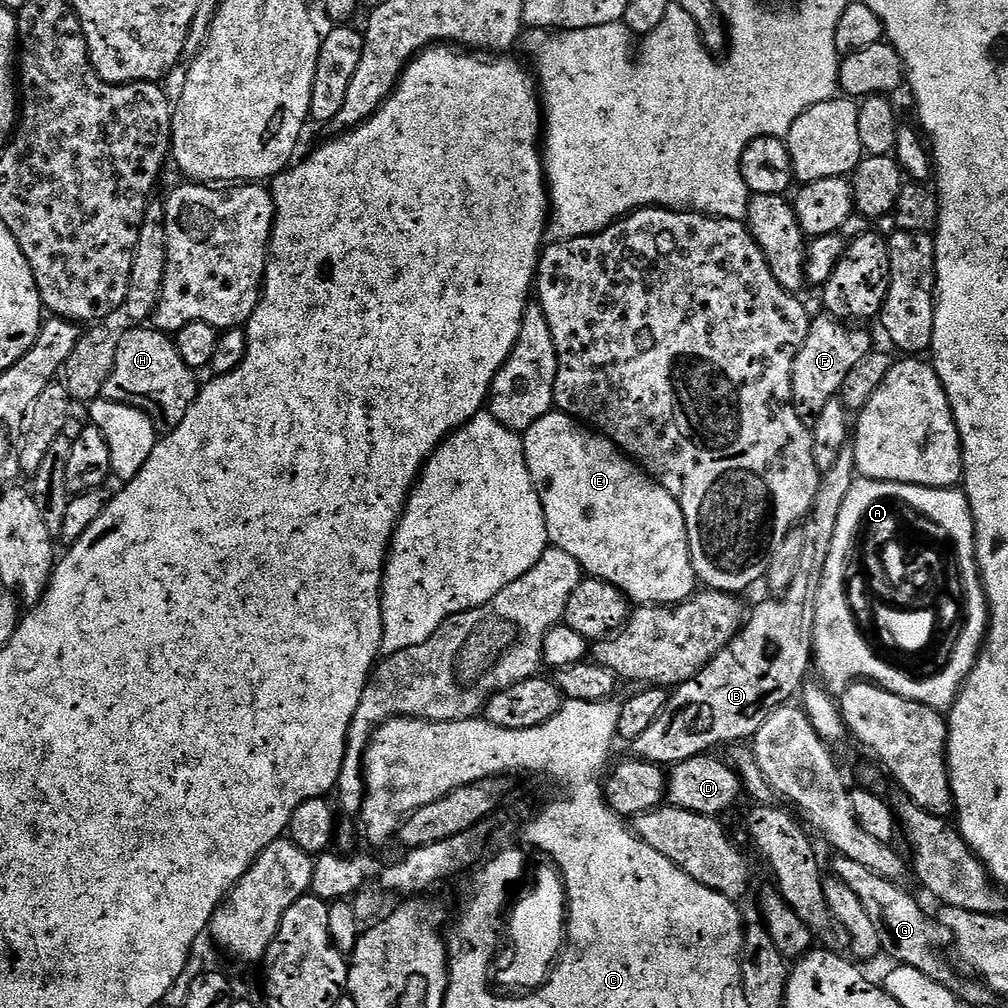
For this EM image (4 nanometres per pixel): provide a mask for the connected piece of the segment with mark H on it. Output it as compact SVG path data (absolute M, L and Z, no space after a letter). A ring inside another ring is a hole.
M132 326L129 332L119 333L118 358L110 378L106 378L103 397L136 407L171 430L183 422L186 410L196 401L196 376L193 368L182 360L182 354L178 354L176 341L169 333L156 326Z

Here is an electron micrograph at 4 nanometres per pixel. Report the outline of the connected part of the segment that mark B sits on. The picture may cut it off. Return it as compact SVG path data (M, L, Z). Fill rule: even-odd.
M845 446L838 454L834 466L830 466L830 470L822 473L814 506L808 511L808 519L802 525L806 543L802 549L798 574L794 574L794 582L783 594L768 598L772 600L762 601L753 612L751 609L740 633L698 675L679 685L669 695L668 705L664 707L654 726L650 726L645 733L638 734L638 738L631 741L631 755L635 759L671 766L678 762L686 762L686 758L711 753L719 744L732 746L737 742L751 741L762 726L762 722L766 722L768 714L775 708L787 705L791 701L788 699L803 689L809 679L808 668L810 672L814 664L814 618L818 606L818 590L822 586L822 574L826 574L826 558L830 558L830 546L834 546L834 530L838 530L838 513L846 503L846 494L850 494L850 486L854 486L857 479L854 450L851 446Z

